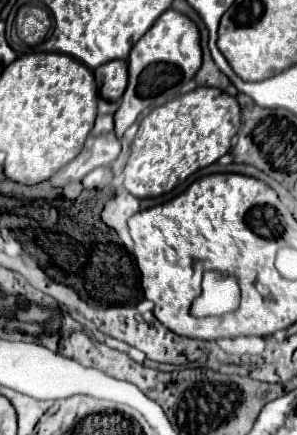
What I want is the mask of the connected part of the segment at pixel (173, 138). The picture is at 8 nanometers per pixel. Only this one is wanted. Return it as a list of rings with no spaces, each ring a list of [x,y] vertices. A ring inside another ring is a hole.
[[[195,88],[151,110],[139,124],[125,166],[125,188],[139,198],[157,198],[171,192],[197,170],[217,162],[231,150],[231,140],[241,124],[239,104],[219,88]]]

